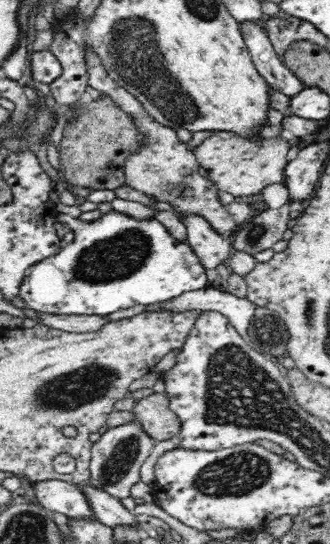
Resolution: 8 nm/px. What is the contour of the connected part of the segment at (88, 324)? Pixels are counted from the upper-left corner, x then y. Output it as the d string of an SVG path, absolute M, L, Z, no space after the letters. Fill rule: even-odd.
M45 312L38 313L39 322L66 332L83 333L94 332L102 325L105 325L109 320L105 316L98 314L92 315L77 315L77 314L48 314Z

